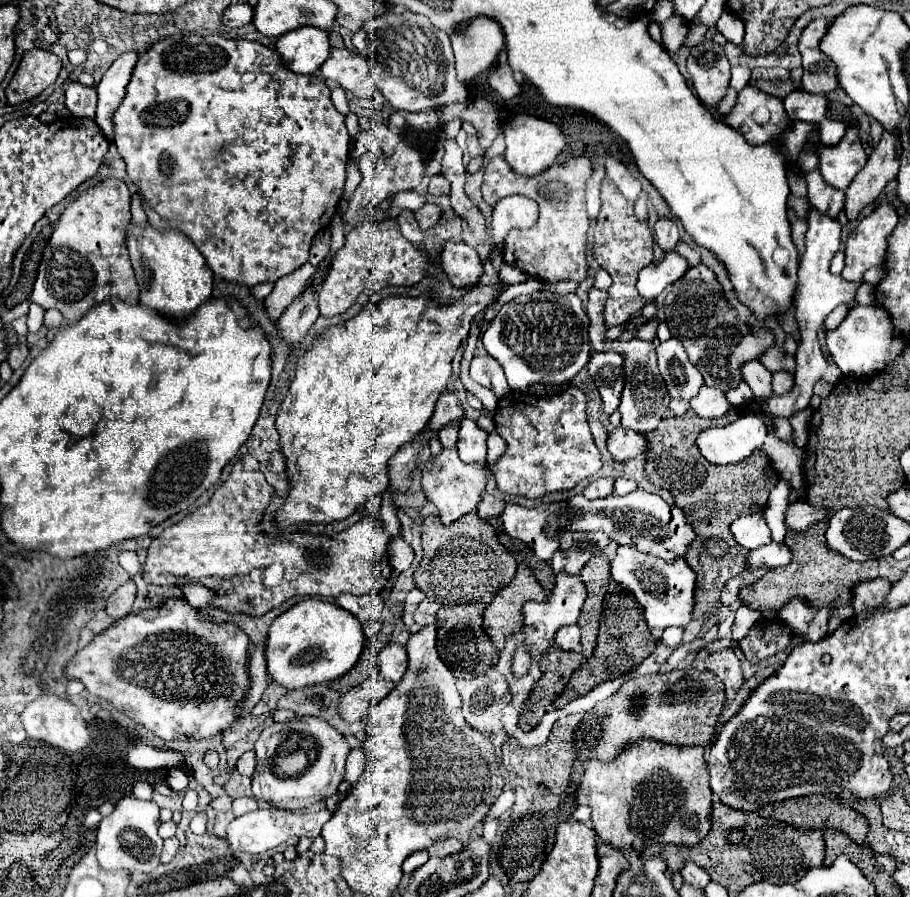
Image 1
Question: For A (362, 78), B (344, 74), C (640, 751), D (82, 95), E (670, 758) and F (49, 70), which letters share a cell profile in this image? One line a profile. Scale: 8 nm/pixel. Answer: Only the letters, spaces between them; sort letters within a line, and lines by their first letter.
A B
C E
D
F

